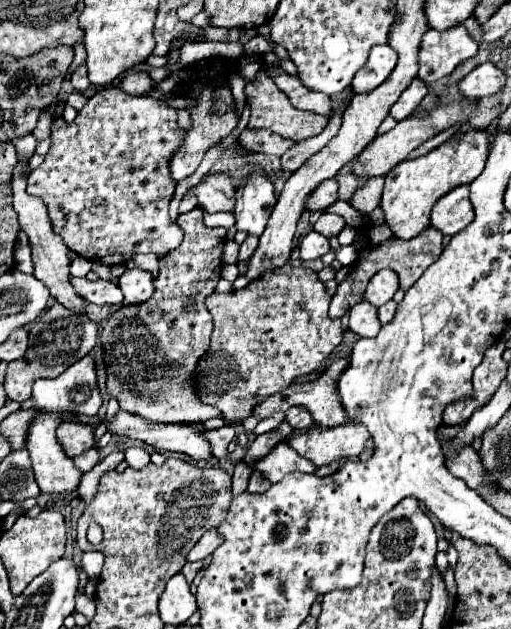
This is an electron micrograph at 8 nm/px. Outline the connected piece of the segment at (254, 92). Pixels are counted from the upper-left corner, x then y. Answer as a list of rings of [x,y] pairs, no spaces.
[[[260,71],[256,75],[254,83],[246,85],[246,97],[248,97],[248,103],[250,103],[248,129],[270,129],[272,133],[278,133],[280,137],[286,137],[290,141],[302,141],[302,139],[318,135],[326,127],[328,117],[316,115],[316,113],[310,113],[310,111],[294,109],[290,105],[288,97],[274,85],[272,77],[268,77],[264,71]]]

